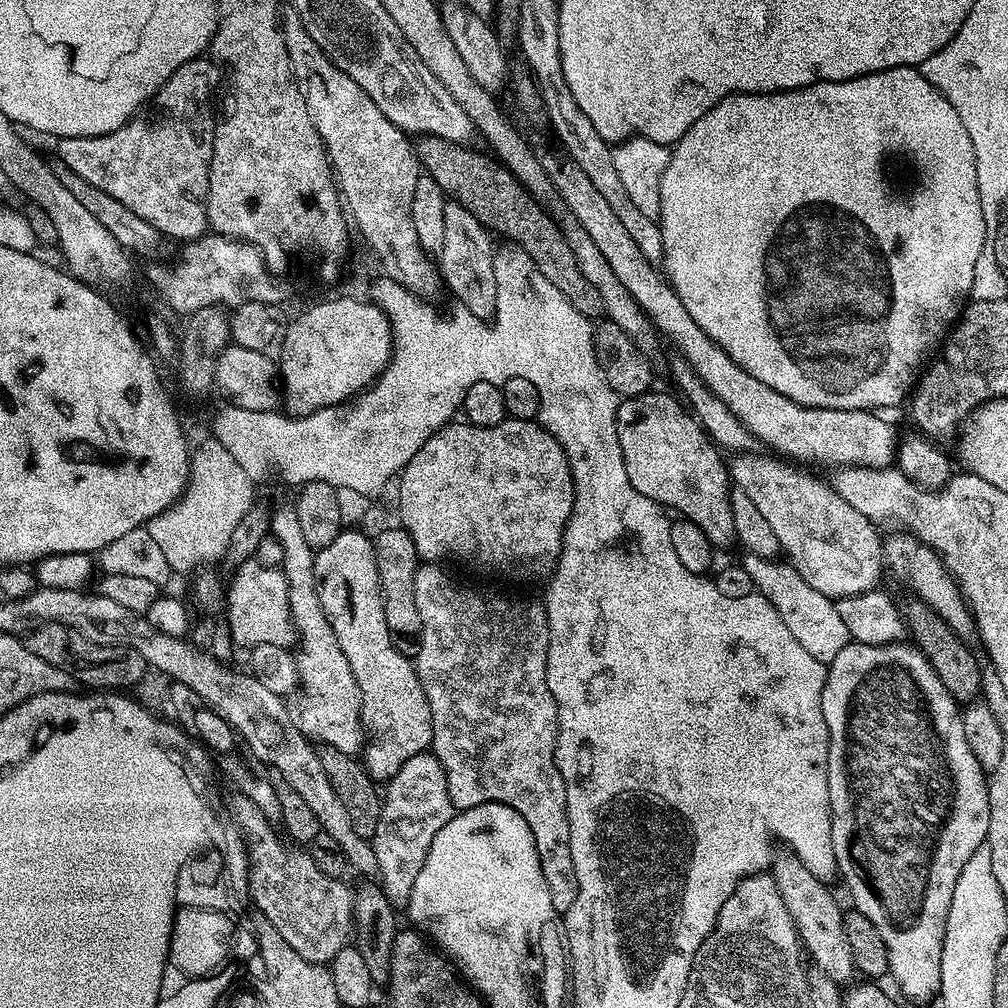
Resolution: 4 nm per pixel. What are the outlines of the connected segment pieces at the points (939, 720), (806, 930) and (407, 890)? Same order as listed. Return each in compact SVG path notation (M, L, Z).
M850 642L840 651L839 654L831 660L827 665L826 675L824 678L824 700L823 710L829 721L844 724L844 733L841 734L840 740L844 743L844 757L841 760L832 758L829 762L829 788L832 798L832 820L833 820L833 846L835 848L836 861L839 875L844 875L844 880L848 883L848 888L852 891L852 900L855 911L866 914L866 918L870 918L870 922L874 922L874 926L878 926L878 934L882 934L882 942L886 942L886 950L888 951L888 970L891 979L896 979L896 984L909 996L912 1000L928 1000L937 995L940 990L940 979L942 978L942 942L946 934L946 918L950 914L950 902L954 898L954 886L958 883L958 874L962 874L962 866L966 866L966 861L970 859L970 854L974 854L974 850L978 850L978 846L982 846L988 839L988 831L990 830L990 798L988 797L988 776L984 771L984 767L978 762L978 758L974 758L974 750L970 750L970 742L966 742L966 730L964 729L964 718L962 715L961 705L950 694L950 690L946 690L946 686L942 684L942 678L938 678L938 674L934 670L934 666L930 666L930 662L924 657L924 653L916 647L912 642L897 642L895 644L857 644Z
M797 858L790 860L775 861L776 885L780 890L780 897L786 902L790 910L793 922L796 923L796 930L800 933L803 947L810 957L811 963L819 971L838 985L844 986L851 976L857 975L856 959L854 950L850 950L850 938L844 925L846 915L845 909L840 909L840 904L836 901L836 896L827 888L825 881L821 877L812 873L811 868Z
M431 751L414 754L414 758L410 758L410 762L406 762L402 770L398 770L398 774L387 781L376 833L370 839L380 863L378 876L389 900L407 901L411 897L414 884L418 882L418 872L426 862L438 830L442 830L442 826L446 826L453 815L444 768Z

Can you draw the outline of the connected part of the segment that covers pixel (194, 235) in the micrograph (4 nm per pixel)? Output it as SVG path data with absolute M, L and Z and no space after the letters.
M204 59L183 64L152 97L151 107L172 112L172 116L151 120L141 115L110 134L66 136L59 141L65 167L118 198L122 206L130 206L138 218L146 218L165 237L173 236L179 242L199 240L209 231L208 183L218 120L214 112L212 116L208 80L221 79L222 72Z

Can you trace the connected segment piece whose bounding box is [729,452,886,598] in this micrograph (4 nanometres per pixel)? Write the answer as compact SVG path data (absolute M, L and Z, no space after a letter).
M754 453L737 455L729 463L729 477L770 522L798 574L814 590L833 598L862 594L877 587L884 568L886 572L886 544L880 541L881 529L846 502L829 481L800 472L777 457Z

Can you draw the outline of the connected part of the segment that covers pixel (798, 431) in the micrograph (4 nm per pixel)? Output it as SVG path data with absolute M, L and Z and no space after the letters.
M567 158L561 160L560 172L551 173L559 199L564 199L565 204L572 209L571 215L596 242L618 280L626 286L626 290L644 309L655 327L661 333L666 332L676 342L684 354L683 359L691 365L696 376L715 396L726 402L726 406L752 431L757 441L762 440L774 448L775 453L793 461L817 460L820 464L845 468L887 468L897 459L897 425L882 422L875 411L802 406L786 398L786 394L770 390L770 386L766 386L766 382L758 382L754 374L746 374L746 370L742 370L742 366L738 366L738 362L734 362L734 358L730 358L730 354L726 354L726 350L715 344L704 333L702 326L698 326L698 322L690 318L690 310L682 306L680 295L672 289L661 269L649 262L646 254L642 254L638 242L630 238L630 233L626 226L622 226L618 214L614 214L594 182L586 178L582 166Z

